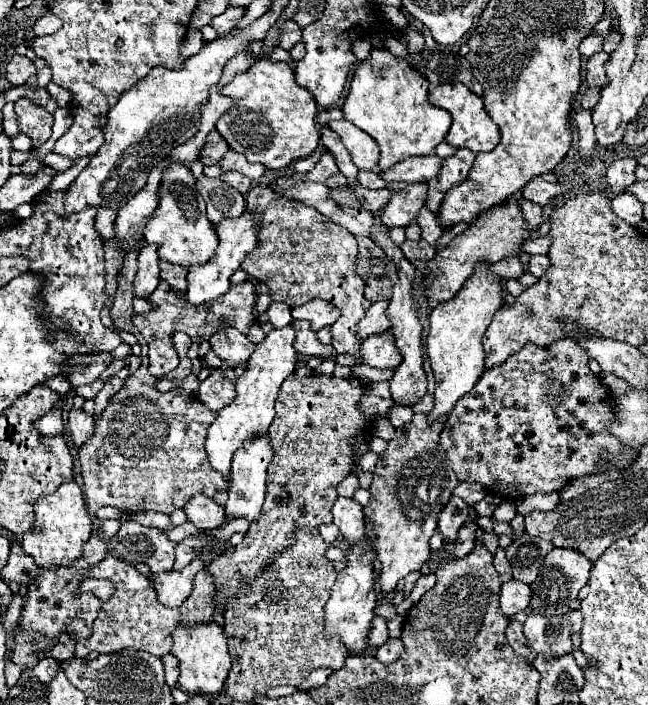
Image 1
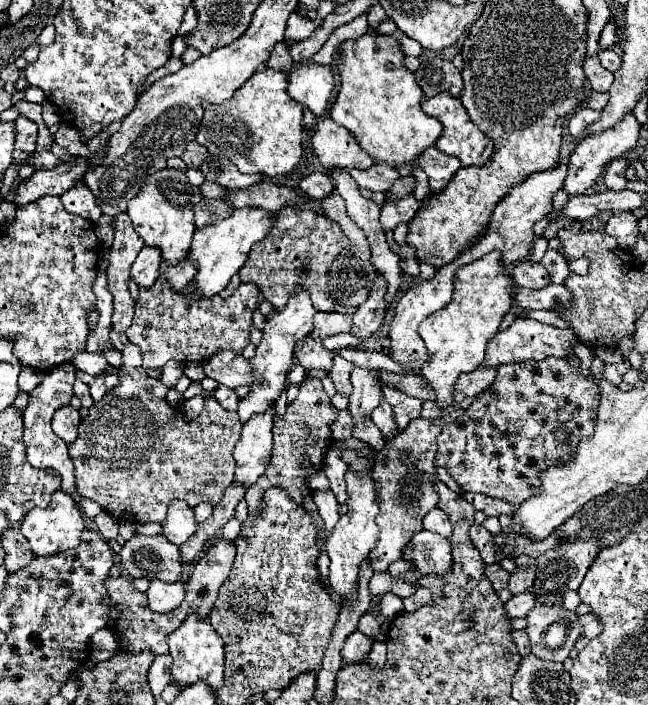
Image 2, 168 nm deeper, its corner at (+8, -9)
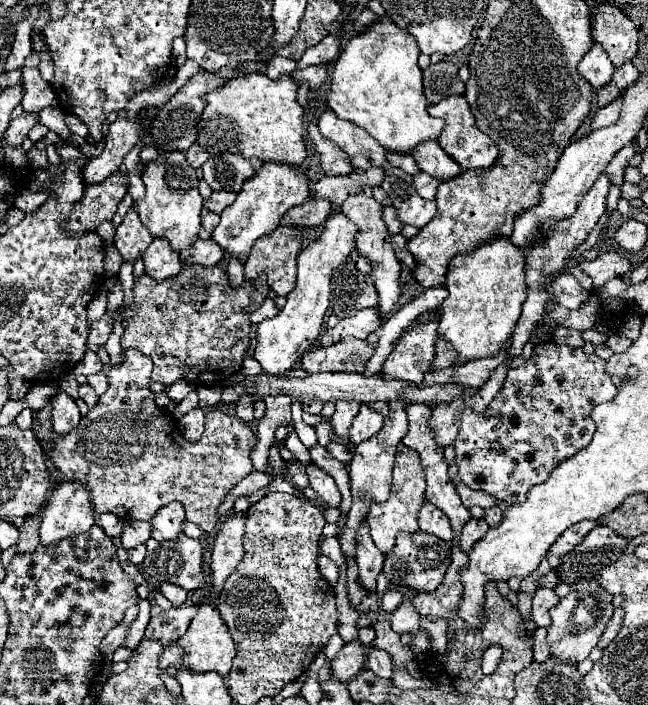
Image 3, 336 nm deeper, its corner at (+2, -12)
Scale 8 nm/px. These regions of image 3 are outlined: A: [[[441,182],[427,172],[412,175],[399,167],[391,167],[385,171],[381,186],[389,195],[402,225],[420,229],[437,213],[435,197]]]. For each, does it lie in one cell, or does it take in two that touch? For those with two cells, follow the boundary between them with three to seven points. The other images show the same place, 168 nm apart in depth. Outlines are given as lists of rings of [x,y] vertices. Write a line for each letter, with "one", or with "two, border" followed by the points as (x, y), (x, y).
A: two, border (413, 175), (415, 190), (425, 199), (434, 199)

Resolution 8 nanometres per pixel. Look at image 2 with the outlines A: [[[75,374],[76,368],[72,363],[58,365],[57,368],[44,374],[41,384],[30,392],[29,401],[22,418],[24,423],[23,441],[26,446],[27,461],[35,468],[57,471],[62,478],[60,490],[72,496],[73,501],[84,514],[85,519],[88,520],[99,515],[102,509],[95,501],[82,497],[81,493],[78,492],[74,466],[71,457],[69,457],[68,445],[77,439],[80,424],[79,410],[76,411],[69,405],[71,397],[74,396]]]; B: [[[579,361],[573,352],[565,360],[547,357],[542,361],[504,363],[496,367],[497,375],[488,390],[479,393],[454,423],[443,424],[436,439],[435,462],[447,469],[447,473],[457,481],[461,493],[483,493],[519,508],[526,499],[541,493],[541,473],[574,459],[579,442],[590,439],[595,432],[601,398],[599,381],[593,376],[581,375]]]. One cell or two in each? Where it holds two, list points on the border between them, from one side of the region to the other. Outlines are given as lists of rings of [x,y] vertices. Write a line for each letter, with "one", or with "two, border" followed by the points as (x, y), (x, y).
A: two, border (68, 405), (62, 405), (51, 418), (52, 430), (67, 446)
B: one

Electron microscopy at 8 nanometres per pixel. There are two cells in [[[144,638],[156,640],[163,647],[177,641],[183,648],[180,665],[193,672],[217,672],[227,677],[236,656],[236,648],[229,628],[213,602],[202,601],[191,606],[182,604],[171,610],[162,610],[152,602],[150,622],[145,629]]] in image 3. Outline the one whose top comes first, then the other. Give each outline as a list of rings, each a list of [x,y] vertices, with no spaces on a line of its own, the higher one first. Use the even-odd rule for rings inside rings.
[[[202,601],[194,618],[187,628],[187,632],[176,640],[183,648],[181,666],[193,672],[217,672],[227,677],[236,656],[236,648],[229,628],[221,618],[217,605],[213,602]]]
[[[152,602],[150,610],[150,622],[145,629],[144,638],[156,640],[163,647],[179,640],[187,632],[187,628],[199,609],[200,603],[188,606],[182,604],[171,610],[162,610],[160,606]]]

